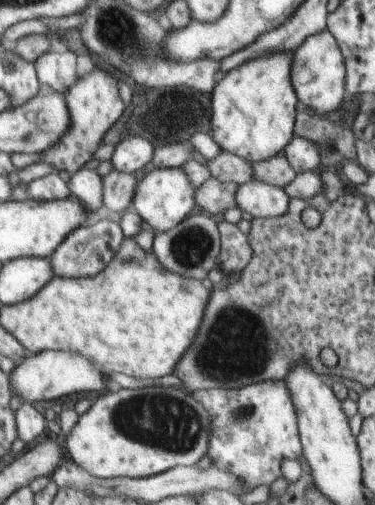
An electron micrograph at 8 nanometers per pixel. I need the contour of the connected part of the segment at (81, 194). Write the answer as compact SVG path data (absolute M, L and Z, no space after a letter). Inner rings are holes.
M84 165L72 178L68 179L69 190L88 208L98 208L103 204L103 176L96 169Z

